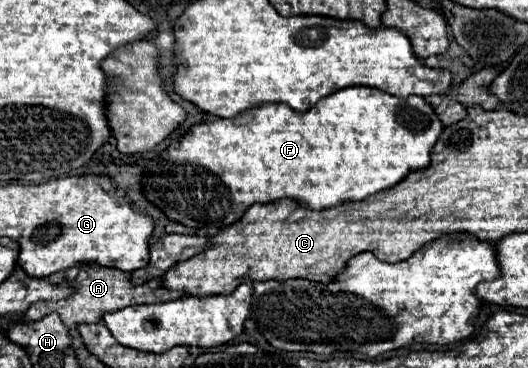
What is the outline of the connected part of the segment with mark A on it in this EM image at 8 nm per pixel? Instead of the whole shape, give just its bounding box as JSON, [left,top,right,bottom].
[24,265,184,327]

